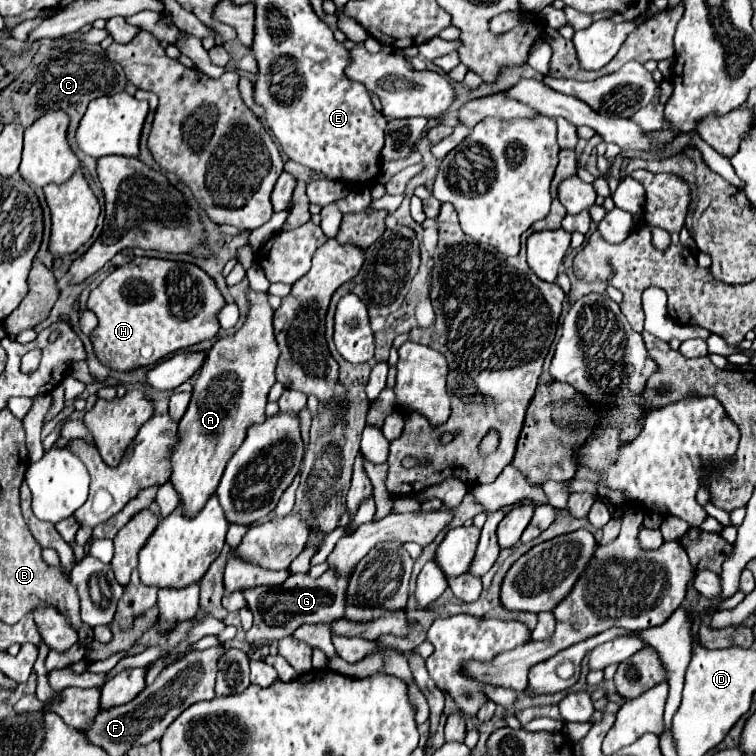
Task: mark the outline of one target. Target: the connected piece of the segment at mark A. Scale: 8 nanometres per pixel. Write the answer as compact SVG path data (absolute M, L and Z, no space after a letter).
M248 290L248 316L242 328L234 334L222 336L208 352L200 376L192 390L192 400L186 414L180 420L180 442L174 448L172 484L180 494L180 502L186 514L196 514L204 508L206 500L216 492L226 462L234 456L244 442L246 430L252 424L266 420L266 396L276 382L274 368L280 356L268 294Z

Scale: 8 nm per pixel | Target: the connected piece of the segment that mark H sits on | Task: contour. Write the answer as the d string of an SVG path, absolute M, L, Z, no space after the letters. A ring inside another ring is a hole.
M134 258L132 262L112 270L92 292L86 308L98 316L98 326L90 334L90 342L96 358L116 372L134 372L142 366L152 366L162 358L190 348L202 340L212 340L218 330L218 310L224 306L224 298L218 292L214 280L194 264L160 260L160 258Z

